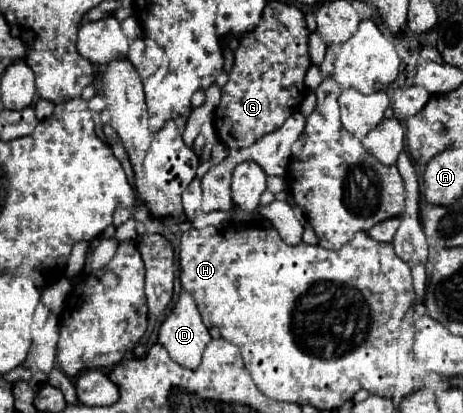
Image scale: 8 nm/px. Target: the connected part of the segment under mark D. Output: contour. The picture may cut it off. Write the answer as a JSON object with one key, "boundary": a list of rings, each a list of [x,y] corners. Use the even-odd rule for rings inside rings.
{"boundary":[[[181,292],[177,304],[159,328],[159,342],[169,350],[177,364],[197,368],[201,362],[201,352],[209,340],[209,330],[201,320],[193,296]]]}

